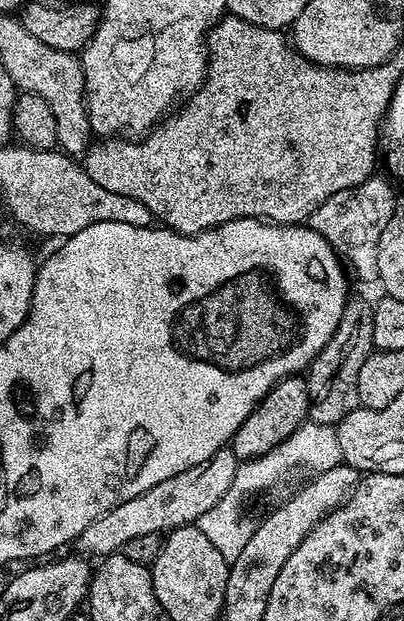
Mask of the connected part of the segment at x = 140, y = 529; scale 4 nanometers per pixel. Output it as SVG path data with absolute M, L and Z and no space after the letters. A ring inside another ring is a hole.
M225 447L219 449L206 463L198 463L198 467L182 471L182 475L162 479L162 483L150 487L150 491L142 491L142 495L129 499L127 503L118 503L114 511L106 511L106 515L94 519L94 523L90 523L90 527L86 527L86 531L82 531L82 535L76 538L75 552L89 558L103 559L111 553L123 551L130 539L155 533L167 535L183 525L195 525L198 518L206 515L206 511L210 511L210 507L214 507L222 495L230 491L237 464L231 448Z

